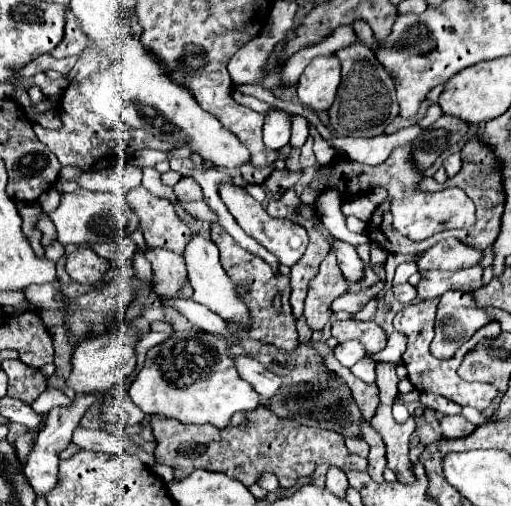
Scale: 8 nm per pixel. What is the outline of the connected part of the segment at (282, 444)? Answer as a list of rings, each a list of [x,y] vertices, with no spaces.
[[[263,406],[249,412],[249,418],[245,418],[245,414],[235,414],[233,422],[221,430],[209,424],[185,426],[165,416],[155,416],[151,424],[155,440],[159,442],[155,448],[155,458],[161,464],[173,466],[175,478],[191,474],[193,468],[203,468],[211,472],[225,472],[229,478],[237,478],[245,486],[251,486],[261,472],[273,472],[279,478],[281,486],[289,488],[299,478],[313,474],[315,466],[323,462],[341,466],[345,472],[367,472],[367,460],[351,456],[343,444],[341,434],[277,418]]]

